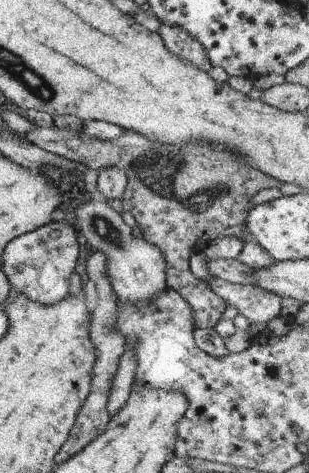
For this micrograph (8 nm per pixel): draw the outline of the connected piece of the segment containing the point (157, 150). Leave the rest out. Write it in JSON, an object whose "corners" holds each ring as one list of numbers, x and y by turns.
{"corners":[[56,125,48,128,37,126,27,135,20,136,45,151,57,154,70,162,81,163,85,168,100,170,116,166,116,168,124,170,127,176,127,188,120,198,123,210,130,212,136,222,140,224,143,238,151,244,156,244,162,250,162,256,164,256,166,268,168,268,168,287,176,290,191,306,196,328,214,328,216,326,228,304,207,283,192,274,189,258,195,253,202,252,216,238,236,236,243,243,254,240,246,231,247,229,242,228,246,224,248,213,254,207,251,203,253,196,264,188,272,188,273,186,280,188,284,182,280,182,276,178,272,180,270,176,262,174,260,170,250,168,248,164,238,160,240,154,228,154,226,149,220,146,214,147,212,150,212,145,198,142,160,144,160,142,150,142,144,136,134,132,122,134,120,138,114,138,114,140,103,141,88,136,84,132,72,132,58,128]]}

